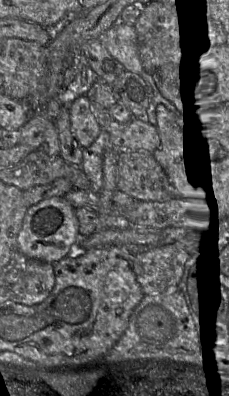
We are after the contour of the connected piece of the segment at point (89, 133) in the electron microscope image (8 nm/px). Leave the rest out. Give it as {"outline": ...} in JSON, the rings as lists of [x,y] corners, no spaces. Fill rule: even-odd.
{"outline":[[[87,95],[66,98],[70,112],[71,130],[83,148],[89,147],[100,134],[100,126],[92,112]]]}

